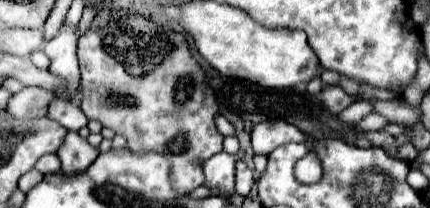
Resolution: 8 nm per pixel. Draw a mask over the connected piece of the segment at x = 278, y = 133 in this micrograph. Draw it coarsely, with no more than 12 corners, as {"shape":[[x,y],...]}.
{"shape":[[261,122],[253,128],[255,154],[289,142],[307,142],[297,126]]}

